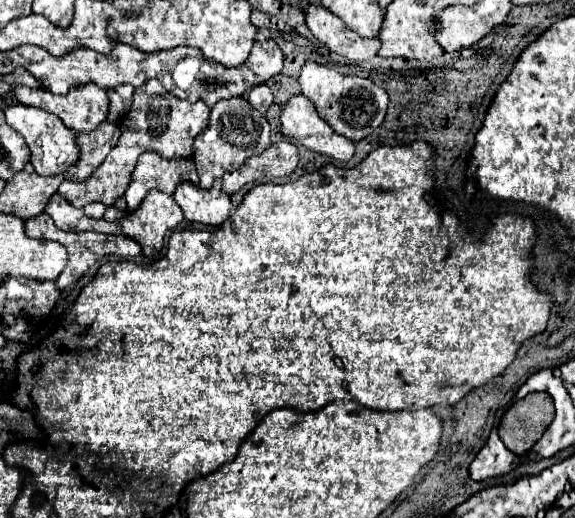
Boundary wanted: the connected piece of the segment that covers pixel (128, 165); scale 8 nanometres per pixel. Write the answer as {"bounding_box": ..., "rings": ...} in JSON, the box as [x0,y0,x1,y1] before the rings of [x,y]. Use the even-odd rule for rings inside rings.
{"bounding_box":[57,80,209,208],"rings":[[[153,80],[135,90],[133,106],[127,114],[129,122],[119,122],[121,138],[119,144],[107,154],[105,162],[83,182],[83,184],[61,184],[57,192],[73,206],[83,208],[91,202],[101,202],[105,206],[113,206],[127,190],[131,182],[131,174],[135,170],[137,158],[143,152],[157,152],[163,158],[191,158],[193,156],[193,140],[195,136],[207,128],[209,124],[209,108],[205,102],[185,102],[173,98],[161,82]]]}

